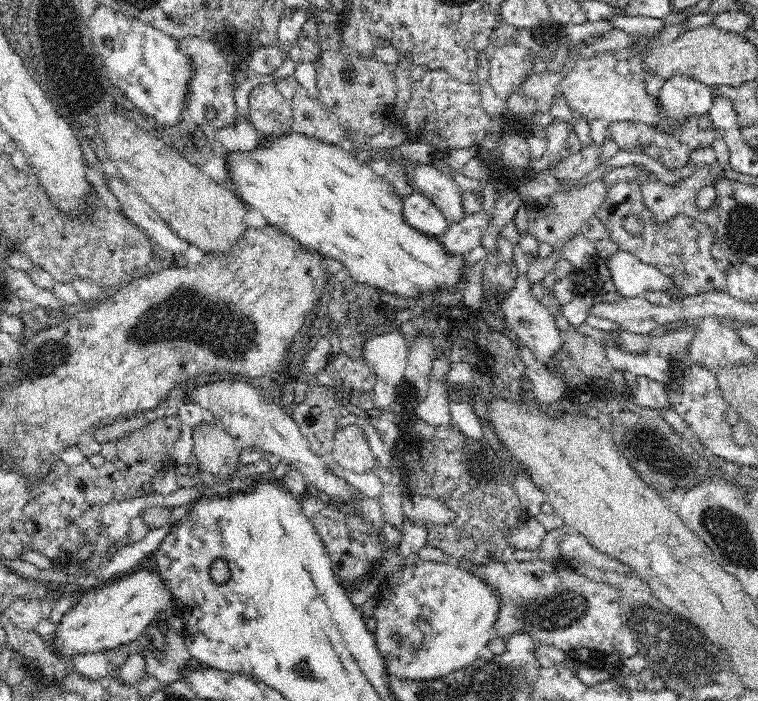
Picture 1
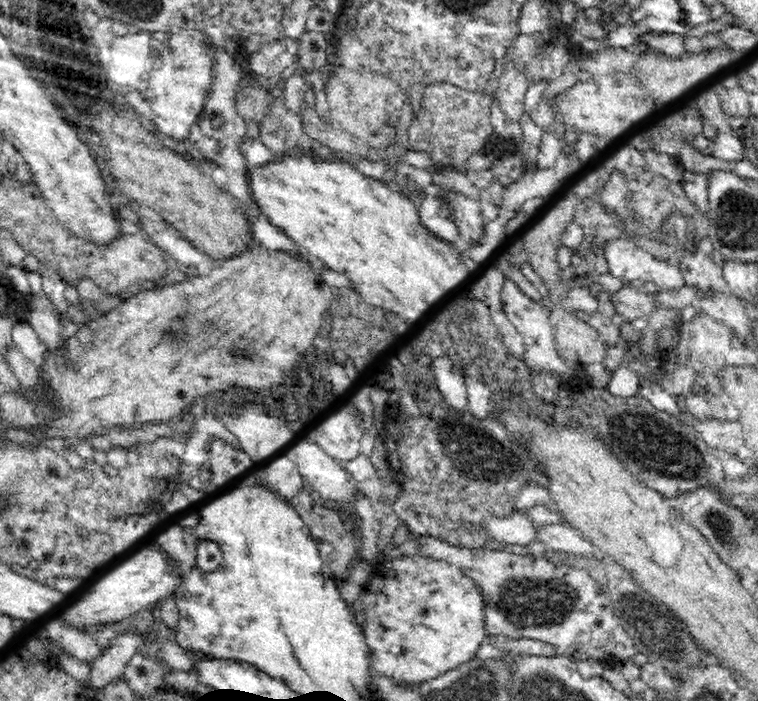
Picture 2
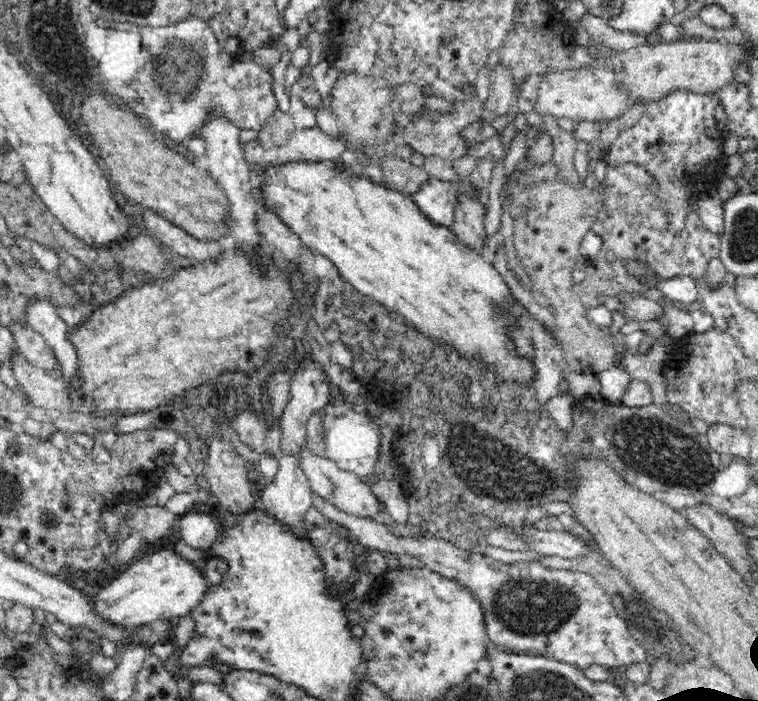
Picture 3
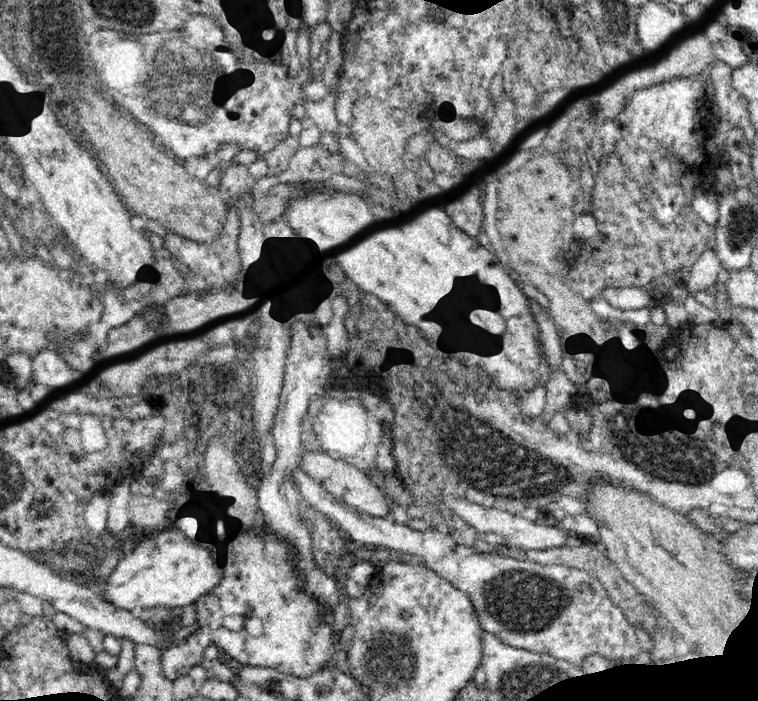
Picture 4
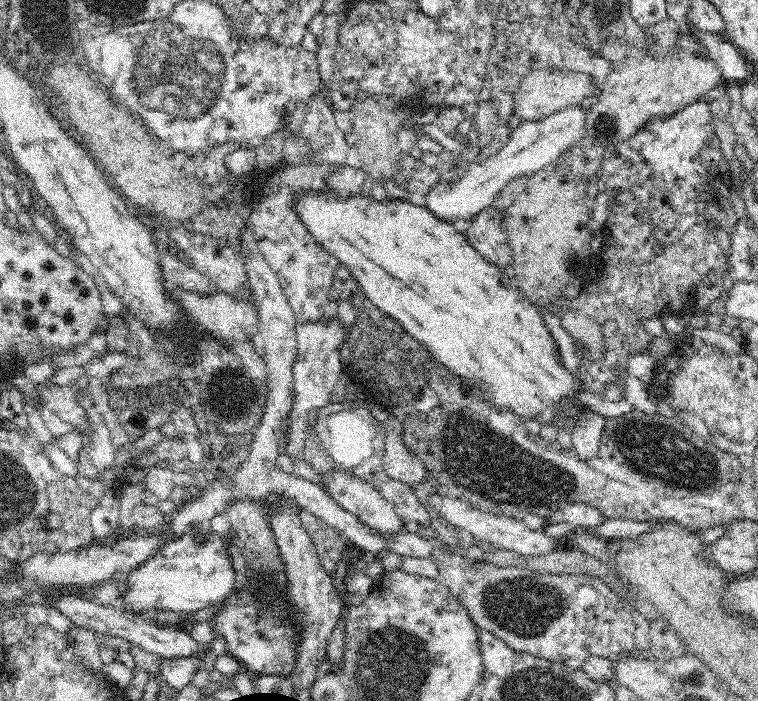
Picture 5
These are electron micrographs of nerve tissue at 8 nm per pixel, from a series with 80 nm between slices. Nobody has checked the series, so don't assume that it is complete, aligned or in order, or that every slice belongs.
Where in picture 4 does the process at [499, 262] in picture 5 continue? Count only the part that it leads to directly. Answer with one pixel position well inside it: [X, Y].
[466, 208]

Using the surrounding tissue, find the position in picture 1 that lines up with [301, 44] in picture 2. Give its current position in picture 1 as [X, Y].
[299, 41]

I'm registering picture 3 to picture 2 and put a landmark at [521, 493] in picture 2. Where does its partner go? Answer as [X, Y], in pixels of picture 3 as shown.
[530, 503]

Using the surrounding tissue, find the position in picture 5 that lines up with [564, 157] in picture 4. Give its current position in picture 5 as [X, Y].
[575, 175]

